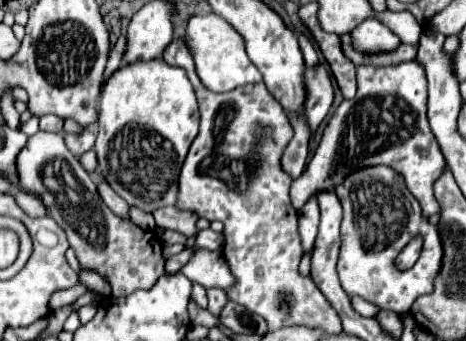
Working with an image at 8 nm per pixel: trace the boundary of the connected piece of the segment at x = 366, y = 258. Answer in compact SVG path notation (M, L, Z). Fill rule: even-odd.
M367 167L361 169L353 175L349 175L337 189L335 189L341 205L343 205L343 223L341 223L341 255L337 261L337 273L339 273L339 281L341 287L345 289L345 293L349 297L357 295L373 305L377 305L379 309L389 309L395 313L409 313L413 301L419 295L431 293L433 291L433 279L439 273L441 267L441 257L443 257L443 245L437 233L435 225L427 225L427 219L421 215L421 205L417 203L417 199L407 191L403 177L397 175L393 169L389 167ZM415 235L423 237L423 251L421 257L417 259L417 263L407 269L407 271L399 271L393 263L395 257L401 253L401 249L415 237Z

